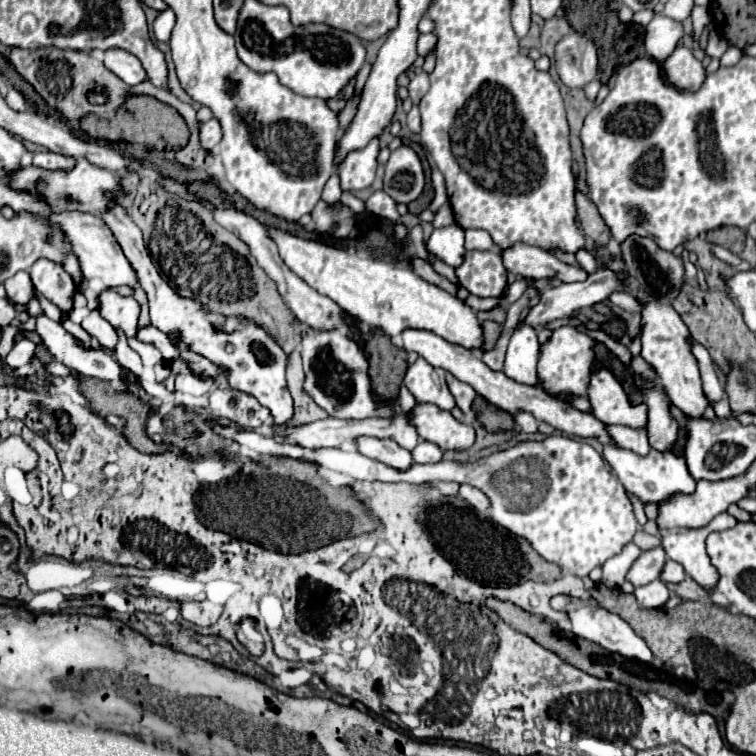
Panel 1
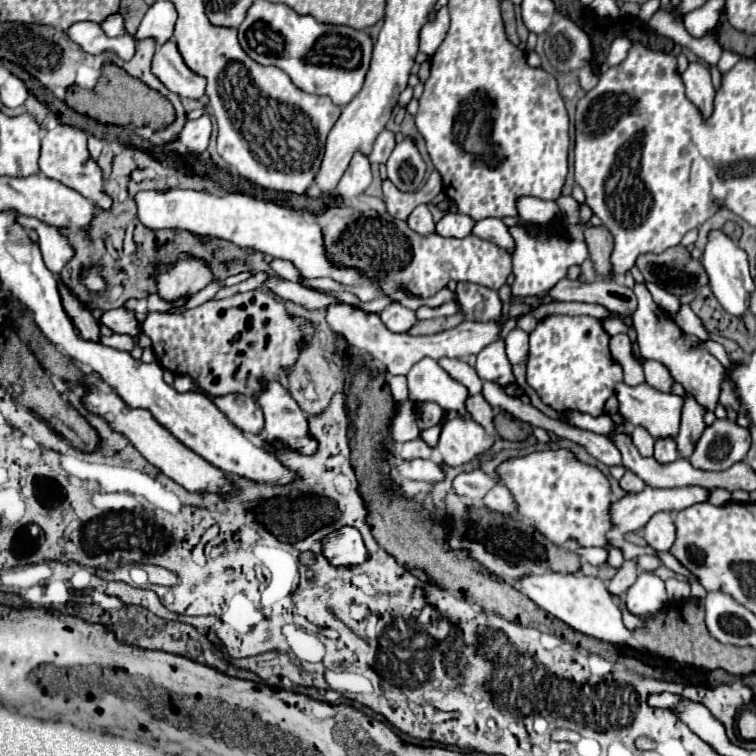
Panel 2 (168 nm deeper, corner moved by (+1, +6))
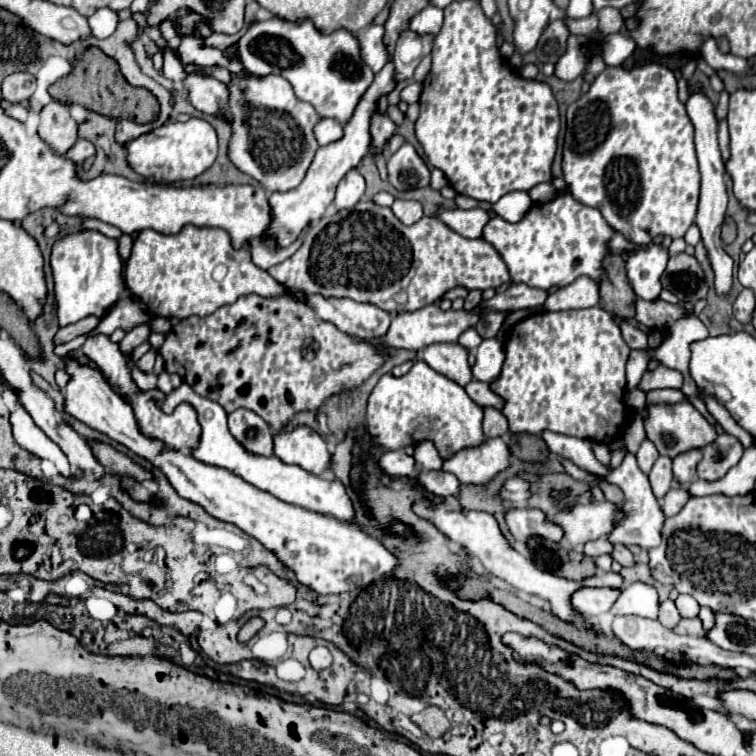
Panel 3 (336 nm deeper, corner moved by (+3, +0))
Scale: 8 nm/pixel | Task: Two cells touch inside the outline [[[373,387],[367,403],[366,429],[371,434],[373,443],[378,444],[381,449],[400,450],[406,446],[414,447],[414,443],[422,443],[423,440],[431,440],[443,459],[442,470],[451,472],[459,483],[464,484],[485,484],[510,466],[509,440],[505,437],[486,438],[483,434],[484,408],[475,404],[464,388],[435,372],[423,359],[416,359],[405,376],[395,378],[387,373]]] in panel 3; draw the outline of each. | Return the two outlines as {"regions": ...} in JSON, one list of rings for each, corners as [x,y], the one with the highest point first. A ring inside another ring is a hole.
{"regions":[[[[416,359],[405,376],[395,378],[387,373],[373,387],[367,403],[366,429],[373,443],[383,450],[400,450],[431,440],[441,459],[447,459],[449,455],[478,446],[485,440],[482,430],[484,408],[475,404],[464,388],[435,372],[423,359]]],[[[505,437],[486,438],[482,444],[463,448],[443,459],[442,470],[455,475],[459,483],[482,485],[510,466],[509,440]]]]}

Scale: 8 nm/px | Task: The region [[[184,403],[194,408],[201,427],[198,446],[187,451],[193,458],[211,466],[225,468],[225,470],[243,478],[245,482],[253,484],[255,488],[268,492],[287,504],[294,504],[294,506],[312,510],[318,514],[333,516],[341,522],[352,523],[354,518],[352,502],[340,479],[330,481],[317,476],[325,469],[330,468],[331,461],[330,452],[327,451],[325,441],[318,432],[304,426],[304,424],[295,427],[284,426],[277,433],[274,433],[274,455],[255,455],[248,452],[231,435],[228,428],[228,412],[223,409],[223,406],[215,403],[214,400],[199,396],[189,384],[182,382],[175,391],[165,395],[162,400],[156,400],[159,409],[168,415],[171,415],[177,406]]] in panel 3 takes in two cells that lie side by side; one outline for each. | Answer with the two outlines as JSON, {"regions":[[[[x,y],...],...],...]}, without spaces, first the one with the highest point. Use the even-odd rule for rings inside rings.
{"regions":[[[[182,382],[175,391],[165,395],[162,400],[156,400],[159,409],[168,415],[171,415],[177,406],[184,403],[194,408],[197,414],[197,421],[201,427],[198,446],[190,448],[187,451],[193,458],[211,466],[225,468],[225,470],[243,478],[245,482],[253,484],[255,488],[268,492],[268,494],[275,496],[275,498],[283,502],[287,502],[287,504],[294,504],[294,506],[312,510],[313,512],[318,512],[318,514],[333,516],[337,520],[341,520],[341,522],[352,523],[352,519],[354,518],[352,502],[340,479],[331,481],[327,479],[323,480],[316,474],[309,473],[299,466],[285,464],[275,455],[260,456],[248,452],[231,435],[228,428],[228,412],[223,409],[223,406],[215,403],[214,400],[199,396],[185,382]]],[[[304,424],[284,426],[273,436],[274,455],[285,464],[319,475],[330,468],[331,456],[323,438]]]]}

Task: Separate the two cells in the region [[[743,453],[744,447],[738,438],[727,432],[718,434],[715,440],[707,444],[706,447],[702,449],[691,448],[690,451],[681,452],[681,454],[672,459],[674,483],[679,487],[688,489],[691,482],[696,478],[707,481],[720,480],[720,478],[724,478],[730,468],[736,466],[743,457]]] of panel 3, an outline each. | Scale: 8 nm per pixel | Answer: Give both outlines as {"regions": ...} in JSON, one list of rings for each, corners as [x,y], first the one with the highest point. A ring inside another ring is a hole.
{"regions":[[[[723,432],[702,448],[702,460],[696,466],[696,477],[707,481],[724,478],[744,453],[743,444],[732,434]]],[[[691,448],[672,459],[672,472],[675,485],[688,489],[696,477],[696,466],[702,460],[702,449]]]]}

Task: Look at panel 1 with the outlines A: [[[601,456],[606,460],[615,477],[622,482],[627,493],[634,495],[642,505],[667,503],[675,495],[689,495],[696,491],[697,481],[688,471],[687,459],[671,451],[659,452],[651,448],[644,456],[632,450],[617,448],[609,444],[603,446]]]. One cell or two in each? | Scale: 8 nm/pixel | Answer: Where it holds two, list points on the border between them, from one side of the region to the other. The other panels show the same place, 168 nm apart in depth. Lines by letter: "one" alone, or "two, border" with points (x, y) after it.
A: one

